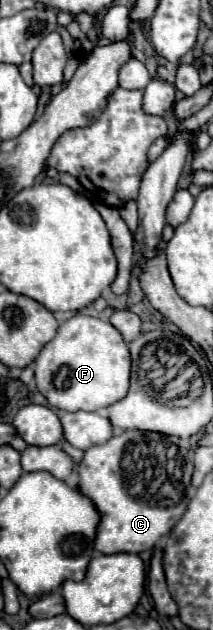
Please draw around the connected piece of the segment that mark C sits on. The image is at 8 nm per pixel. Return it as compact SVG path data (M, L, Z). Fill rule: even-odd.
M124 431L112 437L104 445L96 445L84 453L84 461L78 465L80 491L96 505L102 521L96 531L94 547L100 553L142 553L152 549L170 529L178 523L188 507L188 487L192 481L190 445L178 437L154 433L154 431Z

